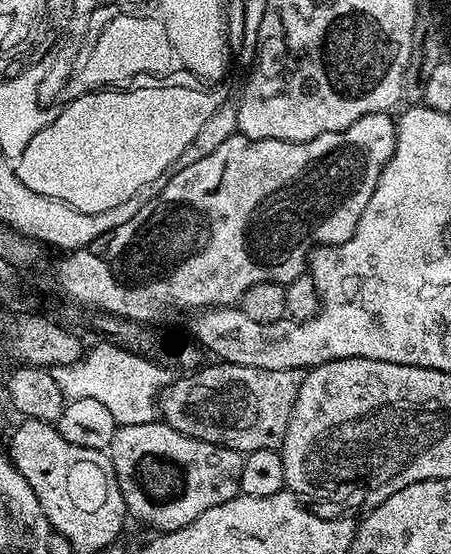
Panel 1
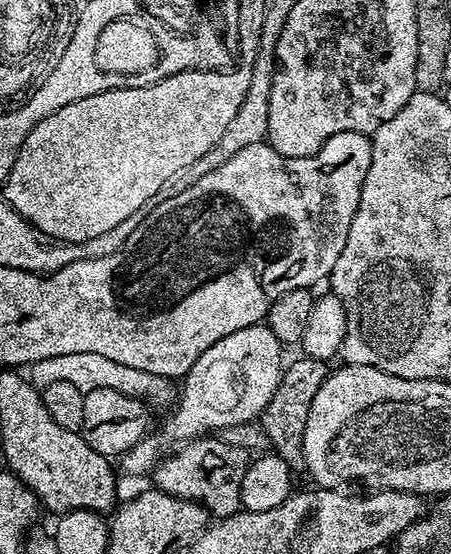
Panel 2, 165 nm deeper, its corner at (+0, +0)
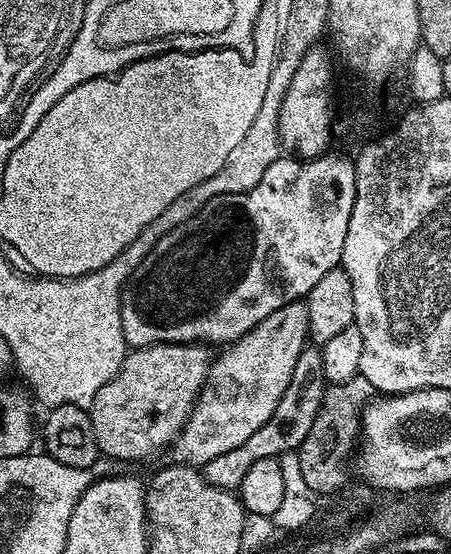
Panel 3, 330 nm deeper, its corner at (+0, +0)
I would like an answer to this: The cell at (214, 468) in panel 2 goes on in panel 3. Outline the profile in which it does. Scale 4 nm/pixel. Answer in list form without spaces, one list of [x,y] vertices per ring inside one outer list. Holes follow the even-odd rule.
[[[305,346],[302,354],[298,354],[298,363],[294,365],[294,374],[290,374],[290,386],[286,386],[286,394],[278,402],[274,414],[238,450],[230,450],[230,454],[222,454],[218,458],[206,462],[202,469],[206,479],[214,486],[229,490],[239,489],[242,478],[246,478],[246,470],[254,466],[261,458],[281,458],[287,452],[296,452],[300,444],[310,434],[310,426],[314,426],[314,418],[322,406],[326,381],[322,370],[322,354],[316,346]]]

